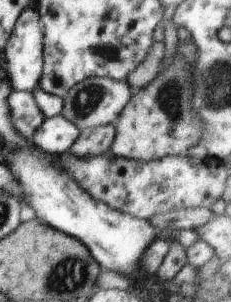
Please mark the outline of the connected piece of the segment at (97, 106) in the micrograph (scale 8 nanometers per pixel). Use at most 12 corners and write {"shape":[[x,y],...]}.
{"shape":[[89,77],[67,93],[63,117],[80,130],[113,124],[128,81]]}

